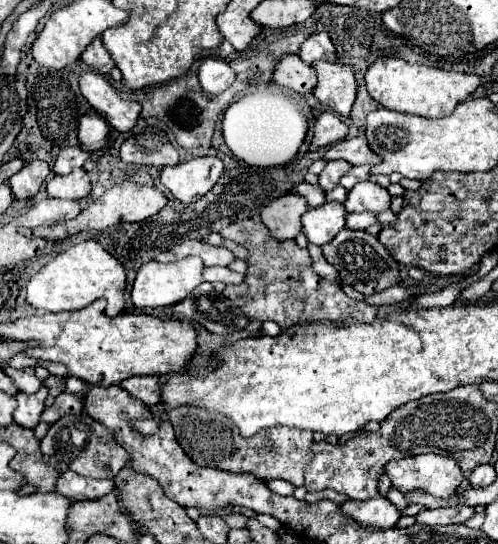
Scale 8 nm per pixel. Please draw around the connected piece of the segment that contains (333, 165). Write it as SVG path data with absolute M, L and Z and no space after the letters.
M331 160L331 162L327 162L325 170L323 170L321 176L319 176L319 186L321 186L325 192L333 190L333 188L339 184L341 176L347 174L351 168L353 168L353 166L351 166L349 162L345 162L345 160Z

